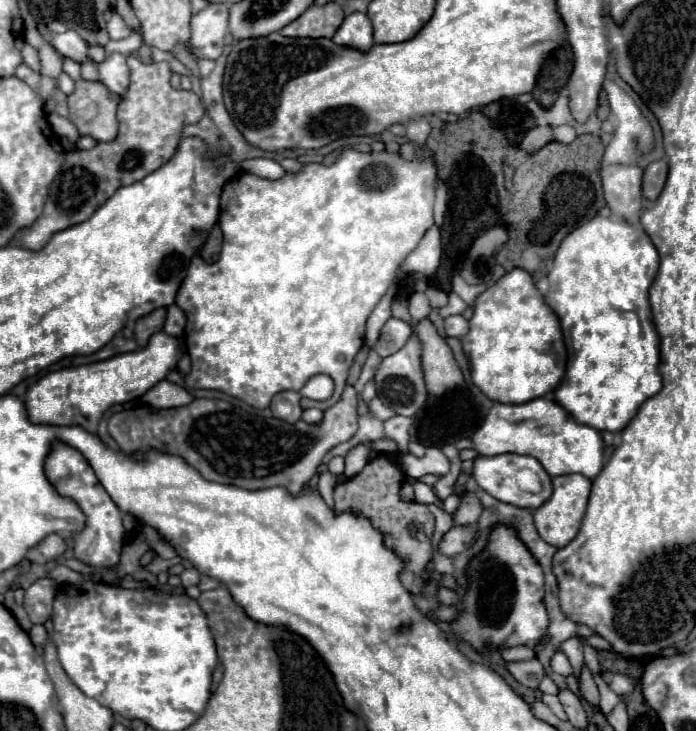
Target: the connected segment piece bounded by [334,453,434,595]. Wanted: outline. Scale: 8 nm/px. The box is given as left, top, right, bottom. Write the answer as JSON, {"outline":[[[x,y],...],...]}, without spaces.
{"outline":[[[378,453],[372,457],[366,467],[352,479],[336,485],[334,489],[334,501],[336,511],[362,511],[376,529],[380,529],[386,535],[386,545],[392,547],[406,563],[400,579],[406,585],[406,589],[414,595],[422,595],[422,589],[426,585],[426,565],[432,559],[432,533],[434,533],[434,515],[430,513],[428,505],[414,503],[414,501],[402,501],[400,487],[404,483],[404,471],[394,463],[396,459]]]}

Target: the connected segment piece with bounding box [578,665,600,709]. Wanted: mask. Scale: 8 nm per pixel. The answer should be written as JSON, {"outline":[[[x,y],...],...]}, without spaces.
{"outline":[[[586,665],[582,667],[578,685],[580,685],[580,697],[582,697],[588,705],[592,705],[594,709],[598,709],[598,707],[600,707],[600,705],[598,705],[598,687],[596,687],[594,677],[592,677],[592,673],[590,673],[590,669],[588,669]]]}

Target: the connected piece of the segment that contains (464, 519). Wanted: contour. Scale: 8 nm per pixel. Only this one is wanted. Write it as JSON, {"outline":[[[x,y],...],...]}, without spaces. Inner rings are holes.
{"outline":[[[464,493],[462,495],[462,503],[460,503],[458,511],[456,511],[454,523],[456,525],[474,525],[478,521],[480,513],[482,513],[480,499],[474,493]]]}

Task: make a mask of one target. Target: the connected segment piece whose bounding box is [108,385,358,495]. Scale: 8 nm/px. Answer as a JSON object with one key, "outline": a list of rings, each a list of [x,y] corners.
{"outline":[[[346,385],[340,401],[326,409],[322,423],[310,425],[302,419],[286,423],[282,419],[230,409],[230,403],[222,399],[194,399],[190,405],[176,409],[152,409],[150,405],[124,409],[110,417],[108,431],[126,453],[156,447],[170,455],[182,455],[208,481],[232,483],[244,489],[282,485],[296,495],[318,471],[322,457],[356,433],[356,405],[354,387]]]}

